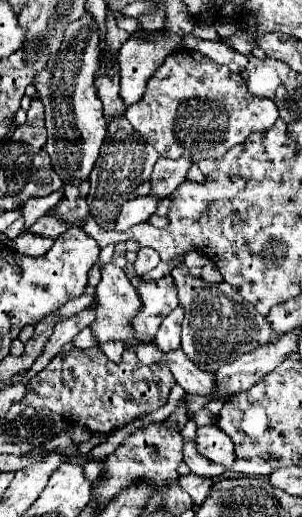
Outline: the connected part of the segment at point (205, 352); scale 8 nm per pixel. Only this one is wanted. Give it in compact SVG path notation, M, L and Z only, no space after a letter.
M175 266L171 270L179 292L179 306L185 310L181 348L189 360L205 372L217 372L229 360L237 360L245 352L253 352L265 344L277 342L281 336L273 332L265 316L261 316L253 304L245 302L229 284L209 284L201 278L193 278L187 266Z

